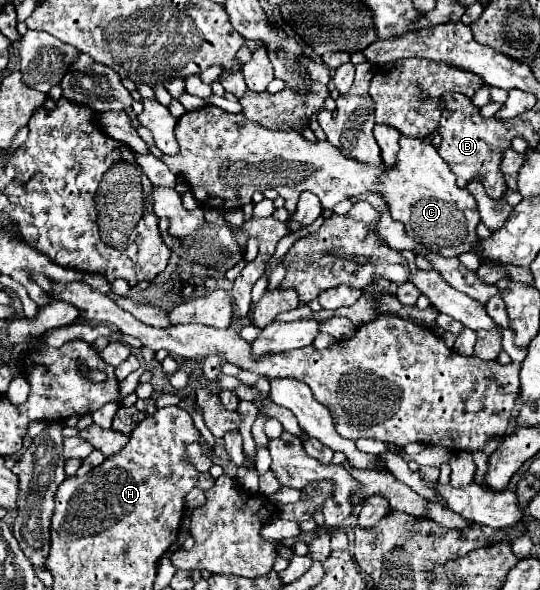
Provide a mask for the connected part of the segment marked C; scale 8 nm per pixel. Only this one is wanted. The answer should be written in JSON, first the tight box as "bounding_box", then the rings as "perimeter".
{"bounding_box":[162,106,484,260],"perimeter":[[[216,106],[186,112],[176,124],[176,138],[180,140],[180,156],[162,156],[162,162],[166,162],[174,174],[186,178],[194,196],[206,208],[226,212],[248,204],[254,192],[276,188],[286,200],[284,208],[292,215],[304,190],[314,192],[322,200],[322,206],[330,210],[338,202],[370,190],[388,200],[392,218],[402,222],[408,236],[426,246],[430,254],[454,258],[464,252],[474,252],[484,260],[476,234],[480,214],[474,196],[456,186],[456,178],[438,150],[420,138],[402,136],[396,168],[392,170],[383,164],[356,164],[356,160],[344,158],[330,142],[314,144],[292,130],[260,128],[260,124],[252,124],[244,114],[230,114]]]}

